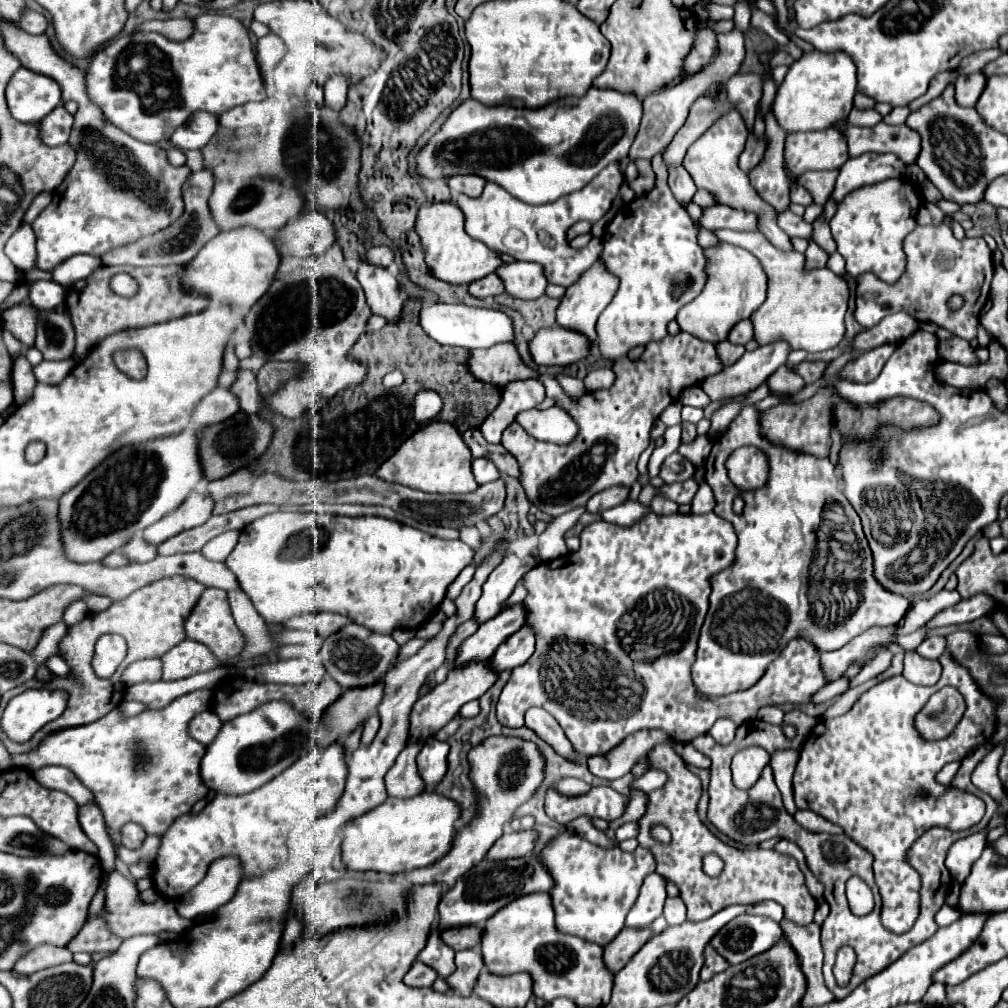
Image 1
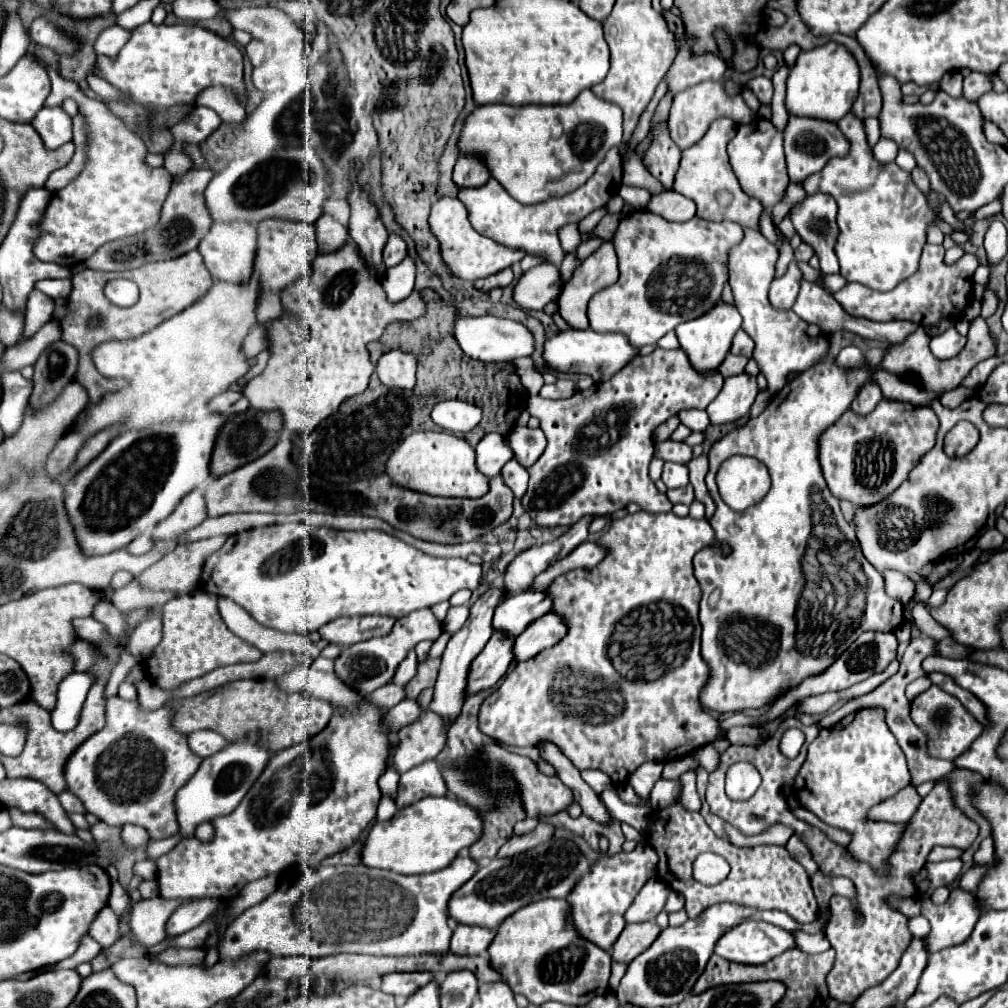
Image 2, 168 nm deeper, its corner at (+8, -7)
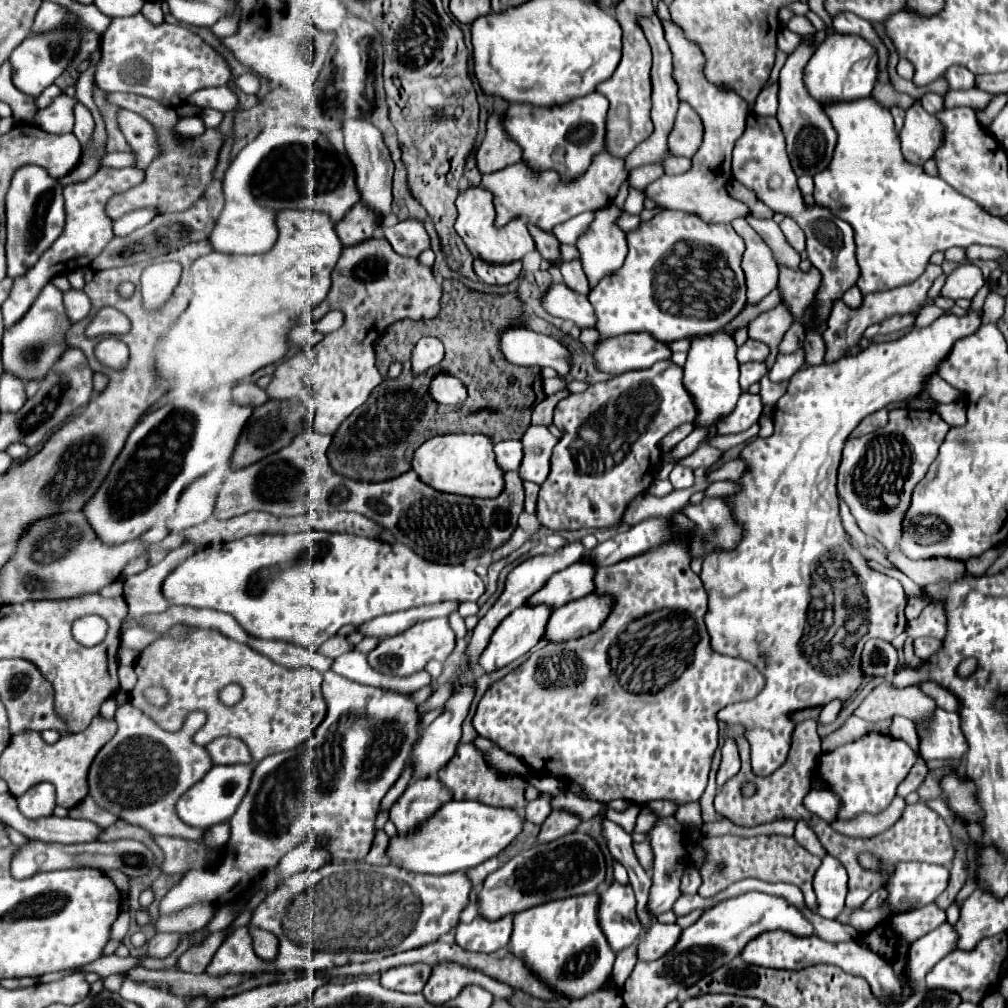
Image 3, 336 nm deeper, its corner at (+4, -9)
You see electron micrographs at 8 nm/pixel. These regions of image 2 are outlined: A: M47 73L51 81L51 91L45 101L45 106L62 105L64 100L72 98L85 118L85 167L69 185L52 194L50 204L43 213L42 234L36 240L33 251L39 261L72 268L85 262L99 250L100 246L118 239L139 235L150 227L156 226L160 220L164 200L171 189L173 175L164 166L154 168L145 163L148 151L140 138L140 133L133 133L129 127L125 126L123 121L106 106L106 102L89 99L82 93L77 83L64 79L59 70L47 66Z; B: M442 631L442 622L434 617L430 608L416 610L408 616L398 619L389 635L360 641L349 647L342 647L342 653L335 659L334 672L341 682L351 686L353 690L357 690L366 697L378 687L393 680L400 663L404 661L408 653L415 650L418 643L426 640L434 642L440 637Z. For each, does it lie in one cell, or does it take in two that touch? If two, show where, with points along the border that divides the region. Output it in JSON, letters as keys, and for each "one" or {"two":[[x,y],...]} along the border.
{"A":"one","B":"one"}

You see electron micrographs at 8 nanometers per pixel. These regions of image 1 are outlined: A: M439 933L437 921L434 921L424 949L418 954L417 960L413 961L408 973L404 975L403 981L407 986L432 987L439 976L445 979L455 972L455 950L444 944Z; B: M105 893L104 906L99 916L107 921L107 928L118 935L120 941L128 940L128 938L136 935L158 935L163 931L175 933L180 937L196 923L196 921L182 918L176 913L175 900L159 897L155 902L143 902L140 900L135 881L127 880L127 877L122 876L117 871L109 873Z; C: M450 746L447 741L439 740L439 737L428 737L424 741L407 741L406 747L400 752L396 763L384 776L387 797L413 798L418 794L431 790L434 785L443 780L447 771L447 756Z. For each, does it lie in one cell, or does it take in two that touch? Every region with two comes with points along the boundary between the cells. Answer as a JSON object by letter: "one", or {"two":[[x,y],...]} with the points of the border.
{"A":{"two":[[417,960],[426,963],[439,975]]},"B":"one","C":{"two":[[423,741],[414,760],[418,775],[424,782],[426,789]]}}

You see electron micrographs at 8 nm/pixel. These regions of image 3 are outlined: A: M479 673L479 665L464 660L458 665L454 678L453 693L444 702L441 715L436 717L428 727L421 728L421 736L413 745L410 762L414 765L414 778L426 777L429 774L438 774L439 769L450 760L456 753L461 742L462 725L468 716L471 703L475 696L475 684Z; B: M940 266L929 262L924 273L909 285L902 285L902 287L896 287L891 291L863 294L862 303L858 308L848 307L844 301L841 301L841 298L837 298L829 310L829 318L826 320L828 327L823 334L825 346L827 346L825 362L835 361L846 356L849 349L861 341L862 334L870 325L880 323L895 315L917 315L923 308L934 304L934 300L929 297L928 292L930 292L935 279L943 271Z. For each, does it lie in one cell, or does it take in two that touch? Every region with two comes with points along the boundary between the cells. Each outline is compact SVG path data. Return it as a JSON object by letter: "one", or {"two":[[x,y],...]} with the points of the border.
{"A":"one","B":"one"}

